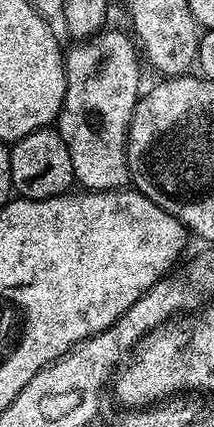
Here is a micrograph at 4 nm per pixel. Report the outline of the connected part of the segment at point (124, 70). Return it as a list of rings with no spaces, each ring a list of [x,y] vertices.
[[[102,29],[92,38],[78,41],[70,50],[68,47],[65,54],[65,99],[59,115],[59,133],[67,144],[67,152],[71,152],[71,168],[76,185],[85,190],[119,190],[130,181],[127,160],[129,125],[137,107],[137,99],[143,93],[142,59],[134,39],[128,33],[120,34],[117,30],[109,29]]]

